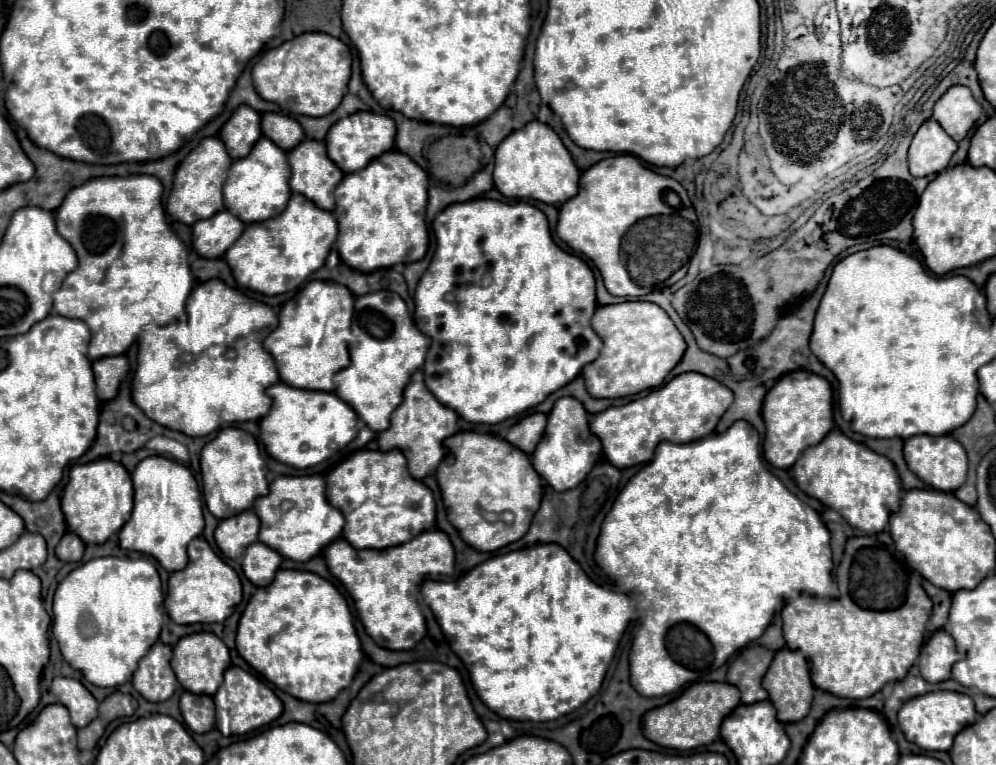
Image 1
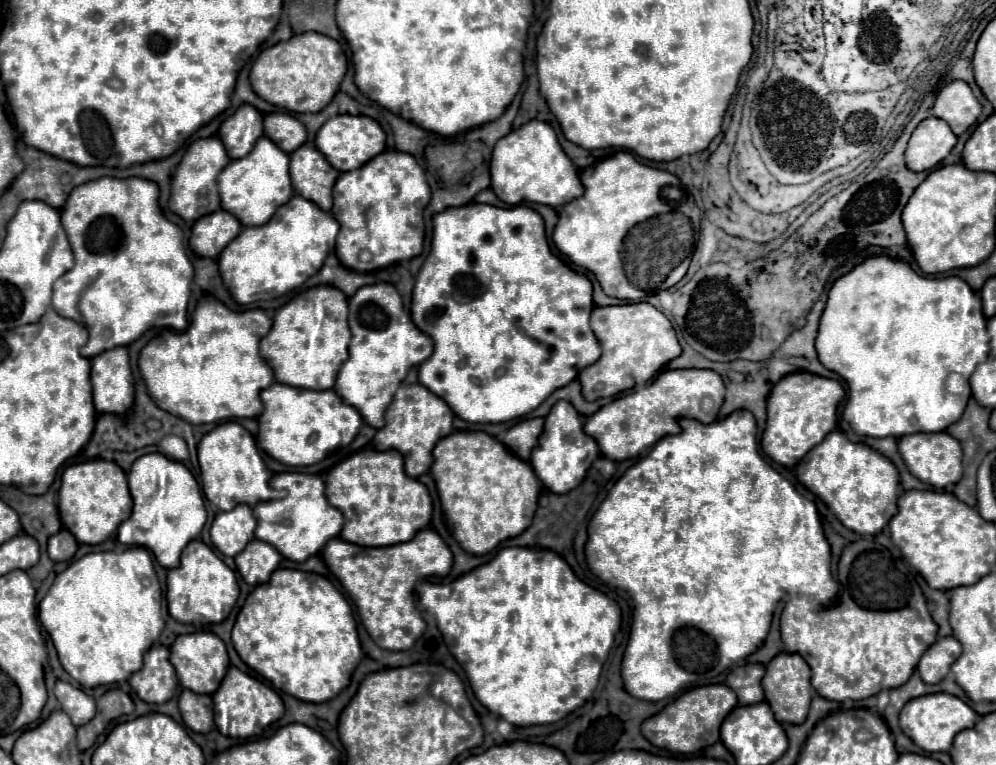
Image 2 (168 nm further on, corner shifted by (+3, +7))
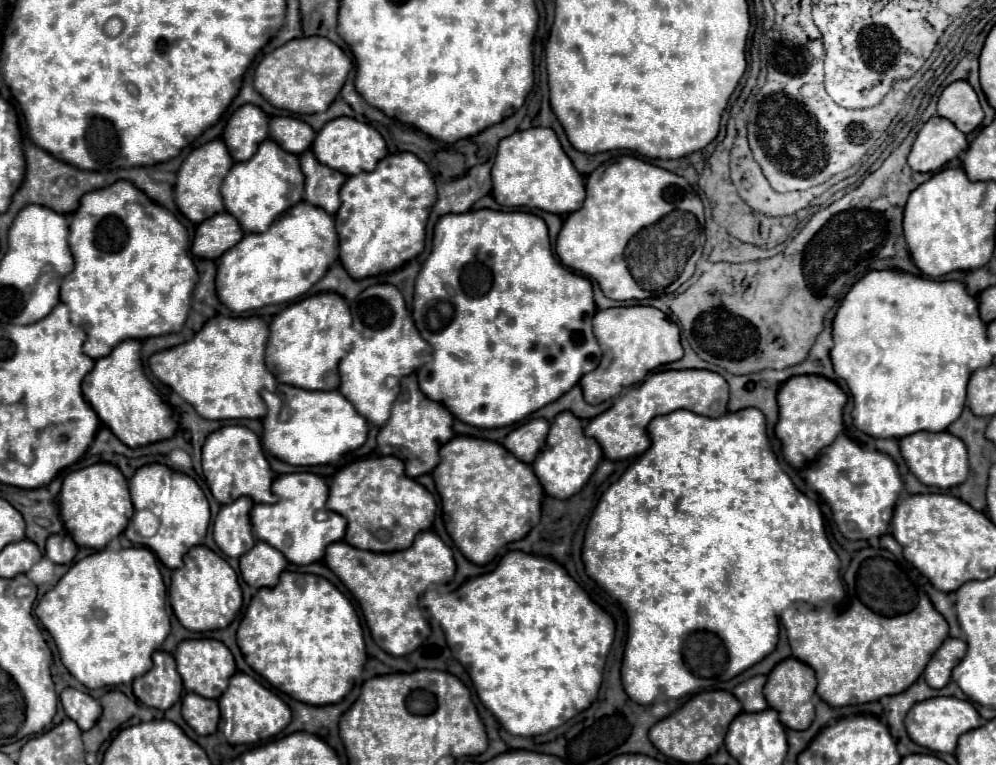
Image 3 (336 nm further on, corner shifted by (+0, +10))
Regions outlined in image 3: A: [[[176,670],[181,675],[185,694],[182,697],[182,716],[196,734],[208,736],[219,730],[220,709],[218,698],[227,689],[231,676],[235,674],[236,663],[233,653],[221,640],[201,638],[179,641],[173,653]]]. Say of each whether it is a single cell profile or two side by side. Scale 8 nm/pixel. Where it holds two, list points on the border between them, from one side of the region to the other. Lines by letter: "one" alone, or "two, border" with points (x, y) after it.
A: two, border (185, 692), (194, 691), (216, 700)

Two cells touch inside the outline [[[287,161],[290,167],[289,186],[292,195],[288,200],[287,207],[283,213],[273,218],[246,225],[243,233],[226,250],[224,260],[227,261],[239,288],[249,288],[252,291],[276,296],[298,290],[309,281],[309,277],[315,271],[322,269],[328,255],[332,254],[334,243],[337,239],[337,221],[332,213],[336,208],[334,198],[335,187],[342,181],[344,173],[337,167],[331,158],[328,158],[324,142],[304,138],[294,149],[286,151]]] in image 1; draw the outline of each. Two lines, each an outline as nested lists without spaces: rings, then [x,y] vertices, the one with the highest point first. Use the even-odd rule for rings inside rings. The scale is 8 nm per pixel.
[[[304,138],[294,149],[286,151],[290,167],[289,186],[292,193],[303,194],[304,198],[313,202],[319,209],[332,211],[336,208],[334,198],[335,187],[342,181],[344,173],[331,158],[328,158],[324,142]]]
[[[292,193],[287,207],[279,216],[246,225],[246,229],[241,233],[238,241],[235,241],[234,245],[226,250],[224,260],[231,267],[239,288],[249,288],[252,291],[263,293],[263,295],[266,294],[266,296],[297,291],[309,281],[309,277],[315,271],[322,269],[326,258],[333,252],[337,233],[337,221],[332,211],[319,209],[319,206],[304,198],[303,194]]]

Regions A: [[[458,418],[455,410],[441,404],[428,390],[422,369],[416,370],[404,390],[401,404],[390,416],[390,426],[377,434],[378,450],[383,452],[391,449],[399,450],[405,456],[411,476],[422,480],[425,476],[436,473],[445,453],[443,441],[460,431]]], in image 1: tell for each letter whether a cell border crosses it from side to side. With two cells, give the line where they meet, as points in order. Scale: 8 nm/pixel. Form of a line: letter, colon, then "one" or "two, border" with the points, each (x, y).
A: one

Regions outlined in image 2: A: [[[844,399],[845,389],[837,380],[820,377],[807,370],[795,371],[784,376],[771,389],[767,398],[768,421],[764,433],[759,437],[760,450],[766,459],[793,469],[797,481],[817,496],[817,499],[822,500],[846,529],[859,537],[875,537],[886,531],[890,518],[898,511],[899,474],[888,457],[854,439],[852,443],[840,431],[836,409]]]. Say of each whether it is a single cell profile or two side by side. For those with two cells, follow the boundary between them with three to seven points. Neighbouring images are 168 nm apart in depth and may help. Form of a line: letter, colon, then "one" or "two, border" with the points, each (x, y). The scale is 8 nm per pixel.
A: two, border (838, 428), (833, 429), (816, 444), (793, 469)

